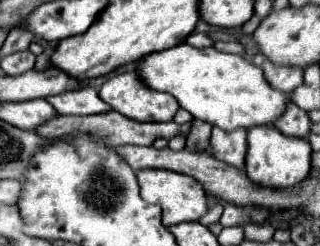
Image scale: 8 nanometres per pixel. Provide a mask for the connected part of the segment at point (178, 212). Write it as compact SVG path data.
M144 169L138 173L140 193L146 203L158 203L162 207L162 223L164 227L178 225L182 221L198 221L206 213L206 193L196 179L184 173L168 171L168 169Z

